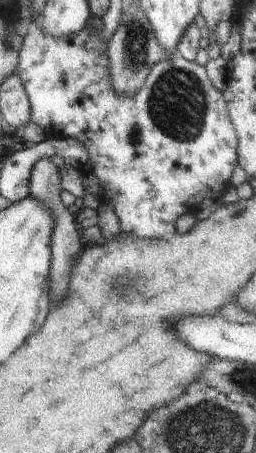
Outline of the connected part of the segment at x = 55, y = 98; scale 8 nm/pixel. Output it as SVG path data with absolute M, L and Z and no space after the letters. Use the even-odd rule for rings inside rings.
M91 16L90 20L91 22L87 24L85 29L81 30L79 34L71 34L71 36L49 36L49 34L43 34L35 24L29 27L29 32L25 35L20 50L20 61L16 73L17 76L20 76L28 94L31 107L30 121L38 124L47 138L75 138L75 140L81 142L81 146L89 154L89 160L87 160L87 165L83 169L83 175L85 177L87 174L93 174L99 178L99 184L103 187L102 193L108 197L108 203L112 205L113 212L117 215L122 234L139 240L144 238L149 240L169 240L176 233L177 218L191 212L192 208L195 208L197 204L201 204L205 199L219 199L221 194L231 186L231 174L238 165L238 138L235 126L233 126L229 116L227 103L222 92L217 90L209 80L205 67L201 66L197 61L189 62L185 60L180 54L175 54L166 60L153 64L145 84L135 94L131 96L115 94L115 90L111 86L111 76L109 76L109 56L107 56L109 42L101 38L103 20L101 17L94 16Z

